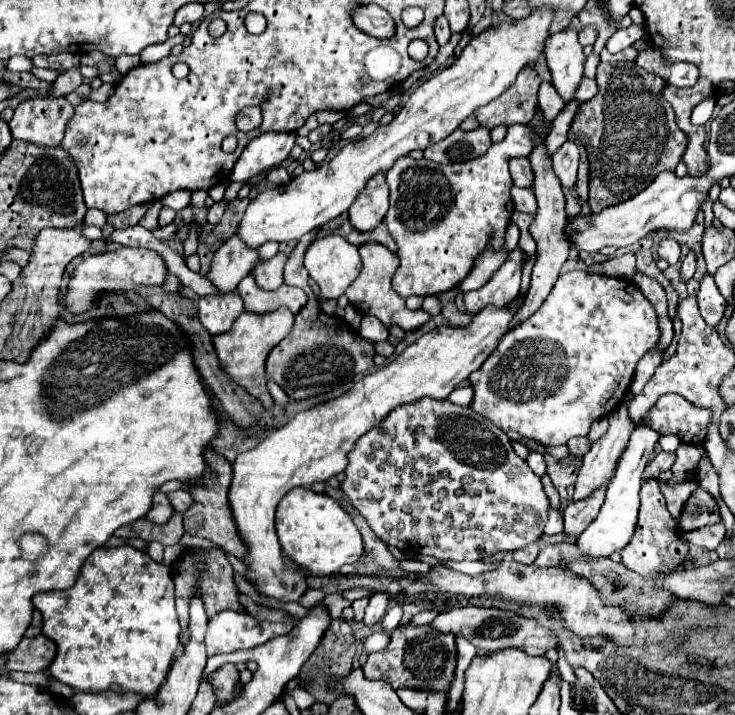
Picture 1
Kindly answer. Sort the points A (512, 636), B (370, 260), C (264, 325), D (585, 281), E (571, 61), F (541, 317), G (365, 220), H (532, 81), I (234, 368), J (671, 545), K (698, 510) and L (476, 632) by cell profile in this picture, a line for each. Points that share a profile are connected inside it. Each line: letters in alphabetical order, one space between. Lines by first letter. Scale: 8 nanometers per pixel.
A L
B
C I
D F
E
G
H
J
K

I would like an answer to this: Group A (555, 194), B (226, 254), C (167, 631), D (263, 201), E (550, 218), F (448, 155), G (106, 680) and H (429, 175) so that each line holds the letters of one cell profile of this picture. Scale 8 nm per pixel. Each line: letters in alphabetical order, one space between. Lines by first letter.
A E
B
C G
D
F
H

